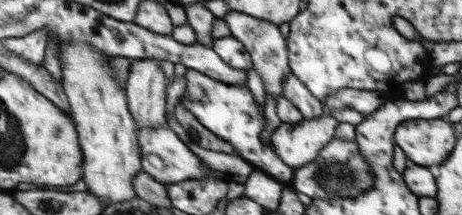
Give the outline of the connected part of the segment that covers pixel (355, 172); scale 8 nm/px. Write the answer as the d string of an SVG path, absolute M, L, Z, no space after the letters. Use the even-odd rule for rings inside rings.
M335 138L325 147L319 158L314 159L311 163L300 168L295 168L294 180L289 184L295 192L302 192L306 196L314 199L330 199L330 198L354 198L362 192L374 187L374 173L370 171L370 163L362 157L357 142L349 142L348 140L339 140Z

